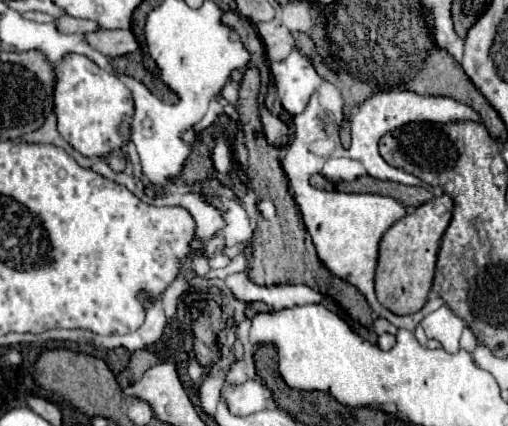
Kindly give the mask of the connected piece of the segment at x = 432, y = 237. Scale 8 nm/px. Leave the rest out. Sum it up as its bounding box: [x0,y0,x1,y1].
[376,195,454,315]

